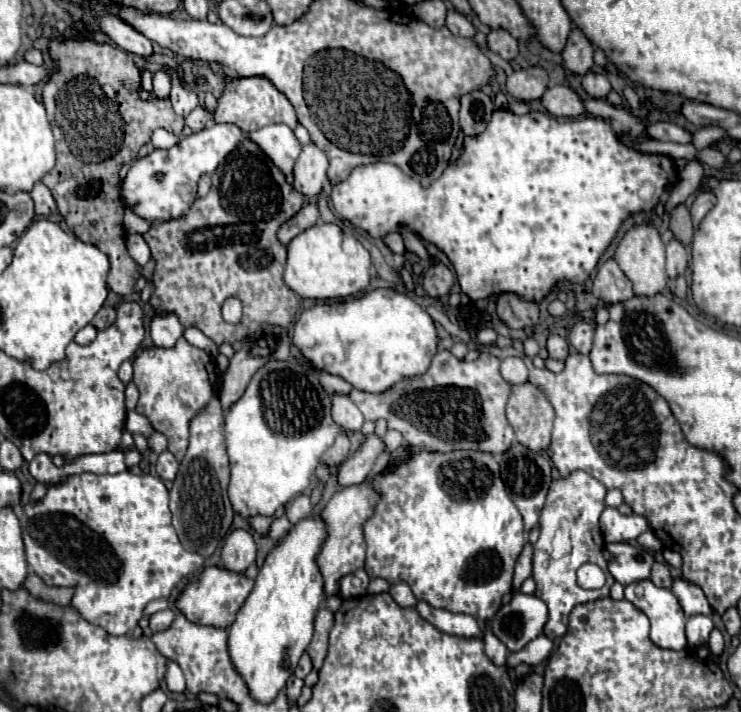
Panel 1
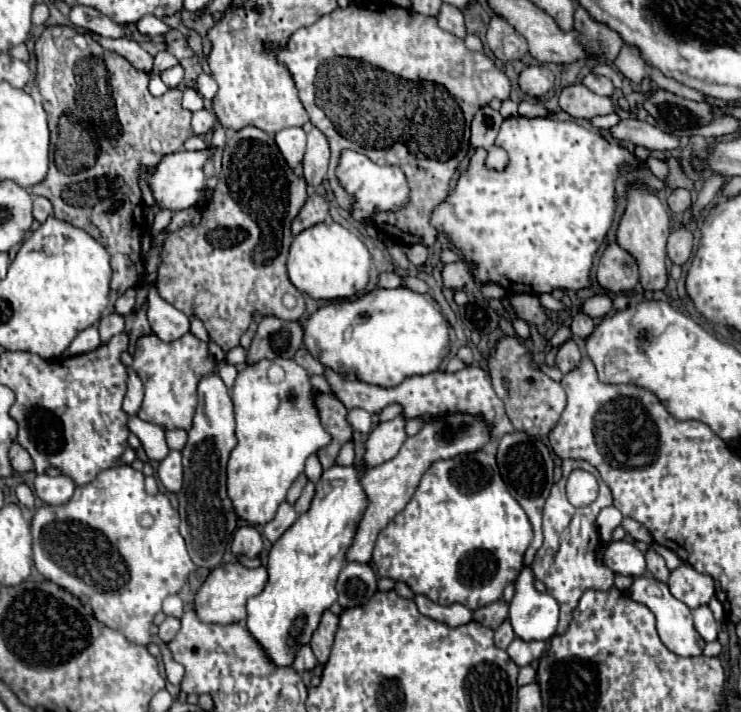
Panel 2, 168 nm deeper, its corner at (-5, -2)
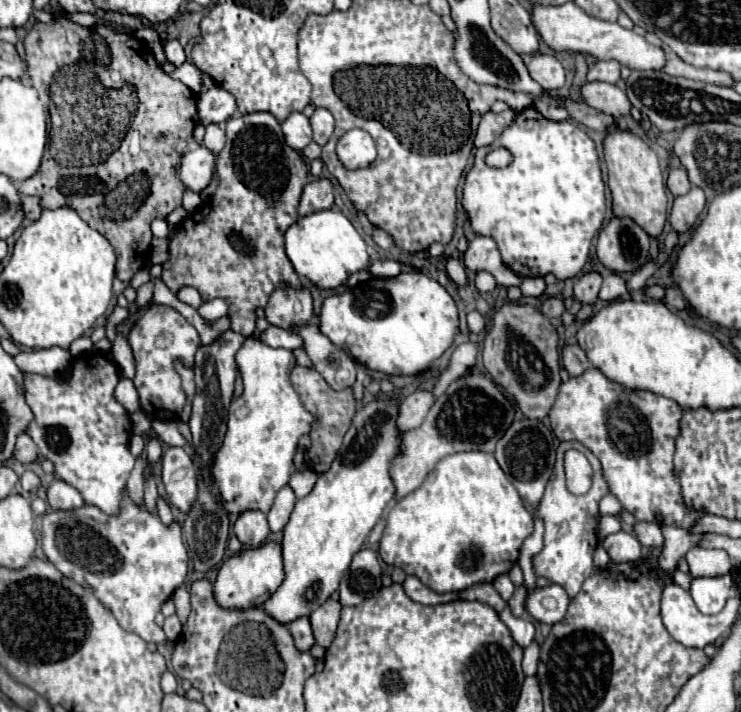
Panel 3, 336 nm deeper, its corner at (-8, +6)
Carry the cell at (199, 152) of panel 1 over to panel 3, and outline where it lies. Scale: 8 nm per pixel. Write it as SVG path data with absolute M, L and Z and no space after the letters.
M204 146L184 152L178 164L178 176L184 188L192 192L202 192L214 174L214 156Z

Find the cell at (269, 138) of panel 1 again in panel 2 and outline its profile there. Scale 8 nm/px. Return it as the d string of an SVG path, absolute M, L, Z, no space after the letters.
M283 128L281 132L275 134L275 142L291 168L301 164L305 156L305 140L307 134L303 132L303 128Z

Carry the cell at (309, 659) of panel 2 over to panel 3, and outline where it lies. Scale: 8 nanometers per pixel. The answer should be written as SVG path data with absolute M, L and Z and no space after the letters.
M300 618L300 620L294 620L290 626L288 626L292 638L294 638L294 644L300 652L308 652L312 646L314 646L314 636L312 636L312 630L310 630L310 622L308 618Z

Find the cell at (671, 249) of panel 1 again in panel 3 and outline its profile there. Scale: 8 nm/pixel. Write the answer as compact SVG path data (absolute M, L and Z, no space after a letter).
M696 186L688 194L674 198L674 206L672 206L672 212L668 216L672 230L676 230L678 234L692 230L692 226L696 224L698 216L704 210L704 204L706 204L704 192Z

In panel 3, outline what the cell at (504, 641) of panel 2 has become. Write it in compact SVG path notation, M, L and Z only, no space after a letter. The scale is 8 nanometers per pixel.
M516 588L514 596L508 600L508 606L510 606L512 614L518 616L518 618L528 618L528 614L524 610L524 596L526 596L526 588Z

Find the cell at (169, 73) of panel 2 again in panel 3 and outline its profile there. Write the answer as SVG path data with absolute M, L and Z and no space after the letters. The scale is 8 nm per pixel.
M170 40L164 44L164 52L166 52L166 58L170 64L174 64L176 68L182 66L186 62L186 54L184 54L184 48L180 46L178 40Z

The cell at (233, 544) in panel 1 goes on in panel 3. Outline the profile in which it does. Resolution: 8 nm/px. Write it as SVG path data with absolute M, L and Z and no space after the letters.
M242 512L234 524L234 534L246 548L260 546L266 540L268 532L270 530L266 522L266 514L262 512Z

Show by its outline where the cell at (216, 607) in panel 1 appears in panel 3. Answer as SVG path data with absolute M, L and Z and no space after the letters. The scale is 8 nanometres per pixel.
M268 542L258 548L242 550L228 560L218 570L216 582L214 582L214 598L218 606L222 608L234 608L234 610L244 610L252 606L262 606L264 600L282 584L284 580L284 570L282 570L282 552L280 544Z

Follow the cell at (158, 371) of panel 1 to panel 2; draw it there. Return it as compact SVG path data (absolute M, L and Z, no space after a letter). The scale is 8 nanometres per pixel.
M191 332L173 342L163 342L155 334L147 334L137 340L131 368L137 372L145 388L145 398L137 416L163 426L165 430L189 430L197 406L197 384L203 374L215 368L215 362L209 360L207 344L195 338Z

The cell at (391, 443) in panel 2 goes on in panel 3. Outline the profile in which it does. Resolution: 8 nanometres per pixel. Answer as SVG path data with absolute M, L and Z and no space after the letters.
M412 392L406 398L398 402L398 418L396 418L396 430L400 434L406 434L412 428L418 428L428 414L428 408L434 404L432 392Z

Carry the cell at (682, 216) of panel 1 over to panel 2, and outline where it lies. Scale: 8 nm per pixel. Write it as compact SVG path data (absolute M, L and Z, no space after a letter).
M685 188L671 190L671 194L667 198L667 204L669 204L669 208L673 212L685 212L691 206L691 194L689 194L689 190L685 190Z

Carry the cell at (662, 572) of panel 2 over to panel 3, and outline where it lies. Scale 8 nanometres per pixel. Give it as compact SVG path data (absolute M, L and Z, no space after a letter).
M638 522L634 526L636 536L644 548L662 548L664 546L664 536L658 524L648 524L648 522Z

